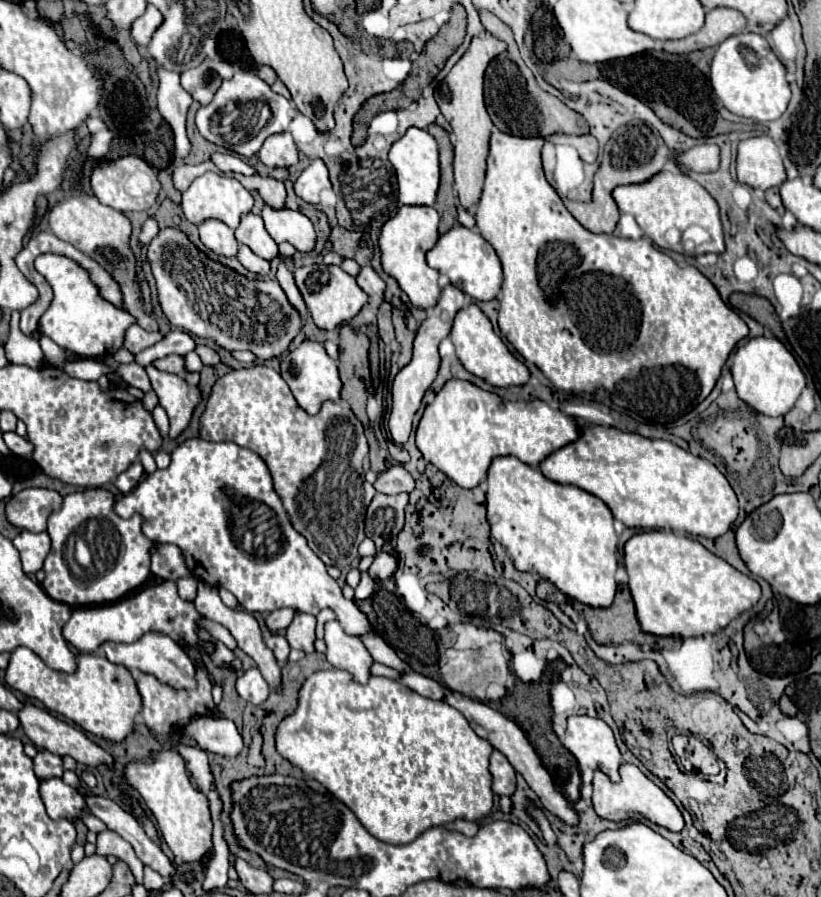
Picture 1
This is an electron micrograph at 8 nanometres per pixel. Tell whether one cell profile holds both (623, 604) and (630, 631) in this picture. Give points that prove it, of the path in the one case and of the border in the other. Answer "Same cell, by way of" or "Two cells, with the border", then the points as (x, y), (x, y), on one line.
Same cell, by way of (625, 618)

